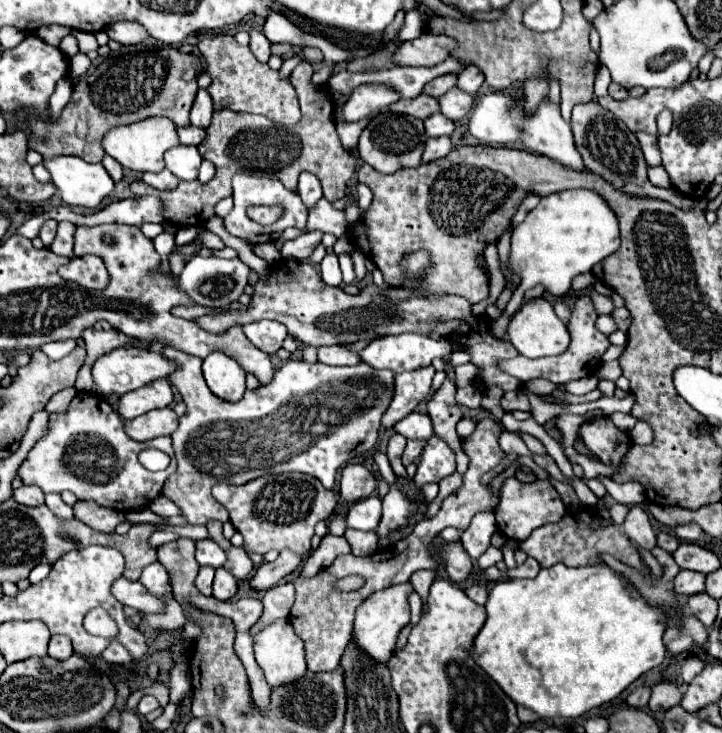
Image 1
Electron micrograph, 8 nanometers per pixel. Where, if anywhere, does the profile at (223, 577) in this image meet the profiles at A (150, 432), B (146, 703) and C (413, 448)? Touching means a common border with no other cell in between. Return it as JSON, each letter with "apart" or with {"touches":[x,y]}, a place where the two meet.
{"A":"apart","B":"apart","C":"apart"}

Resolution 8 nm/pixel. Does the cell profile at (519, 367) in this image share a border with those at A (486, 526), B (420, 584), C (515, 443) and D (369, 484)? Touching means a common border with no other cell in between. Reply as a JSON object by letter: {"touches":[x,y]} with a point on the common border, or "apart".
{"A":"apart","B":"apart","C":"apart","D":"apart"}

